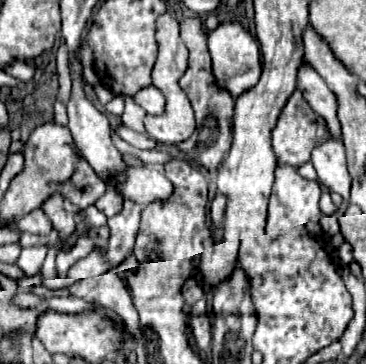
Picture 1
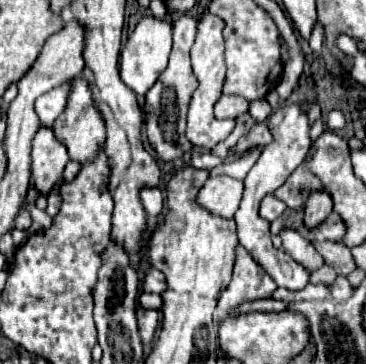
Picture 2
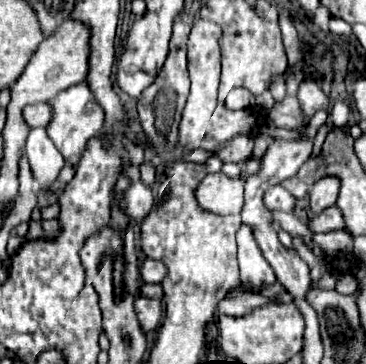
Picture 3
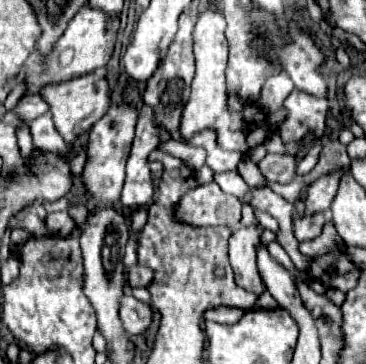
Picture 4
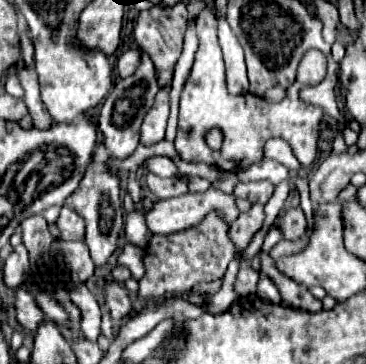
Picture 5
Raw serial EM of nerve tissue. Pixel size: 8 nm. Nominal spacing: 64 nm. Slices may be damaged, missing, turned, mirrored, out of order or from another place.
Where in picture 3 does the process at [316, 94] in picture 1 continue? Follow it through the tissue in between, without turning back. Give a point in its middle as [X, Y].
[35, 115]

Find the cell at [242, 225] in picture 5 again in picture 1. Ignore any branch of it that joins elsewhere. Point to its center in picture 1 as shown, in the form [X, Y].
[103, 287]

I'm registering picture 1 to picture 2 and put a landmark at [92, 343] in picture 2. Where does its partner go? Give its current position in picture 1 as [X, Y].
[261, 346]

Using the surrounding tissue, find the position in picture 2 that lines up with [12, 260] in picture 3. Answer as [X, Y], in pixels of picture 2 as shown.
[18, 252]

